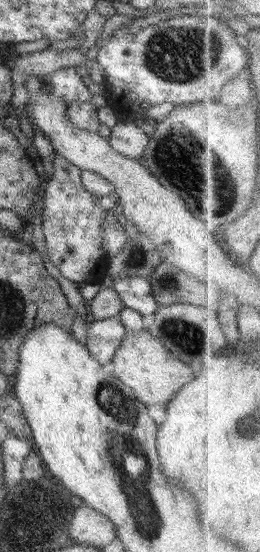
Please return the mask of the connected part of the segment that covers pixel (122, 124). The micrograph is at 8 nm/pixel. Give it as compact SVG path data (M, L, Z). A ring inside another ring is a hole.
M120 120L111 129L109 144L118 152L136 160L142 160L142 155L148 142L150 134L144 133L135 121Z

